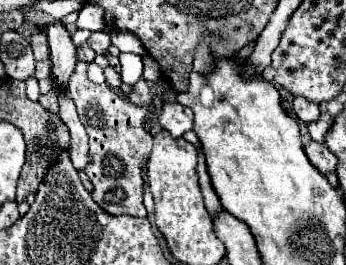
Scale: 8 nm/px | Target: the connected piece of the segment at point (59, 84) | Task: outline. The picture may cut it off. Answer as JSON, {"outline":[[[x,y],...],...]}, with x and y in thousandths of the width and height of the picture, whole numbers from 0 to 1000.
{"outline":[[[156,91],[133,113],[145,166],[145,302],[162,347],[191,347],[202,287],[220,257],[220,174],[179,91]]]}

